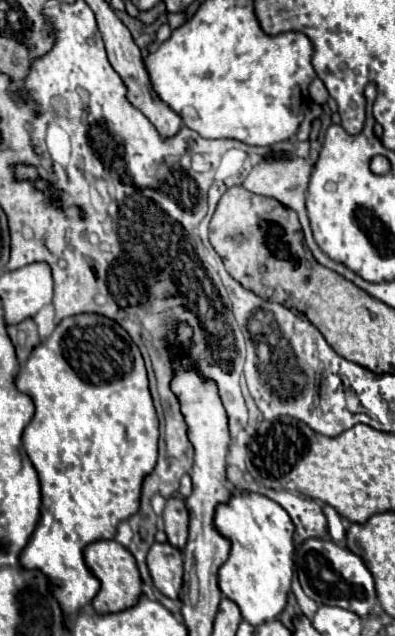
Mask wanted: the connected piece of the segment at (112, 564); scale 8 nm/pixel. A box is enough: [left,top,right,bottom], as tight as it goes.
[84,539,142,613]

